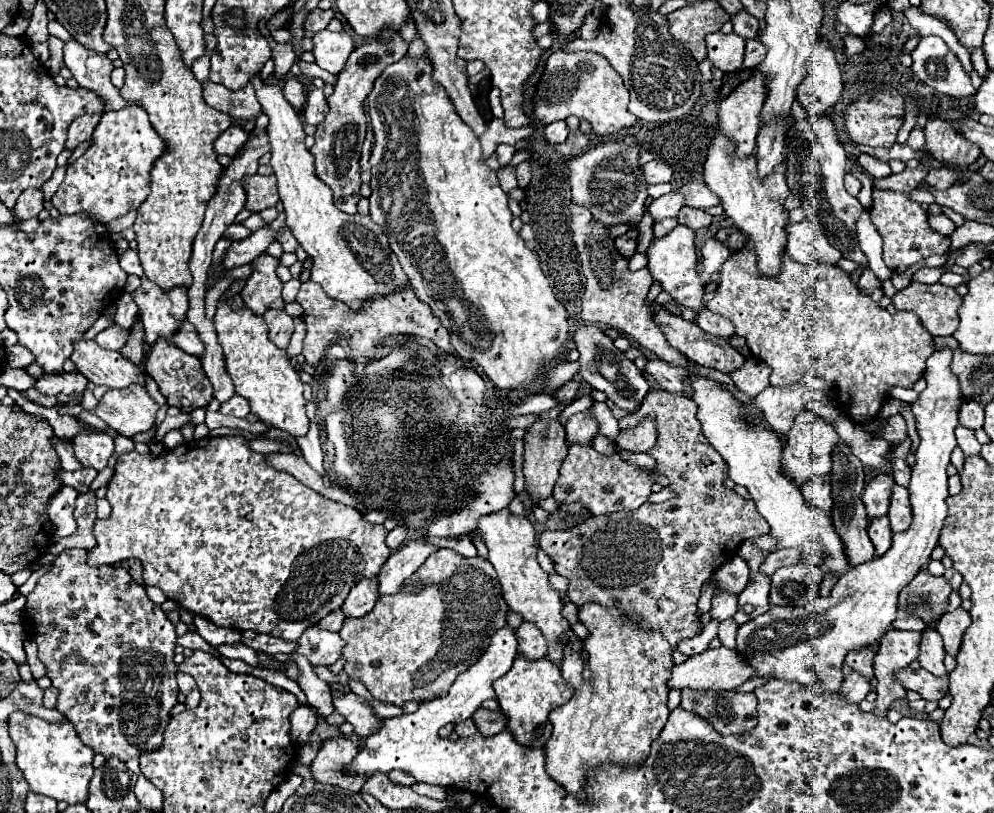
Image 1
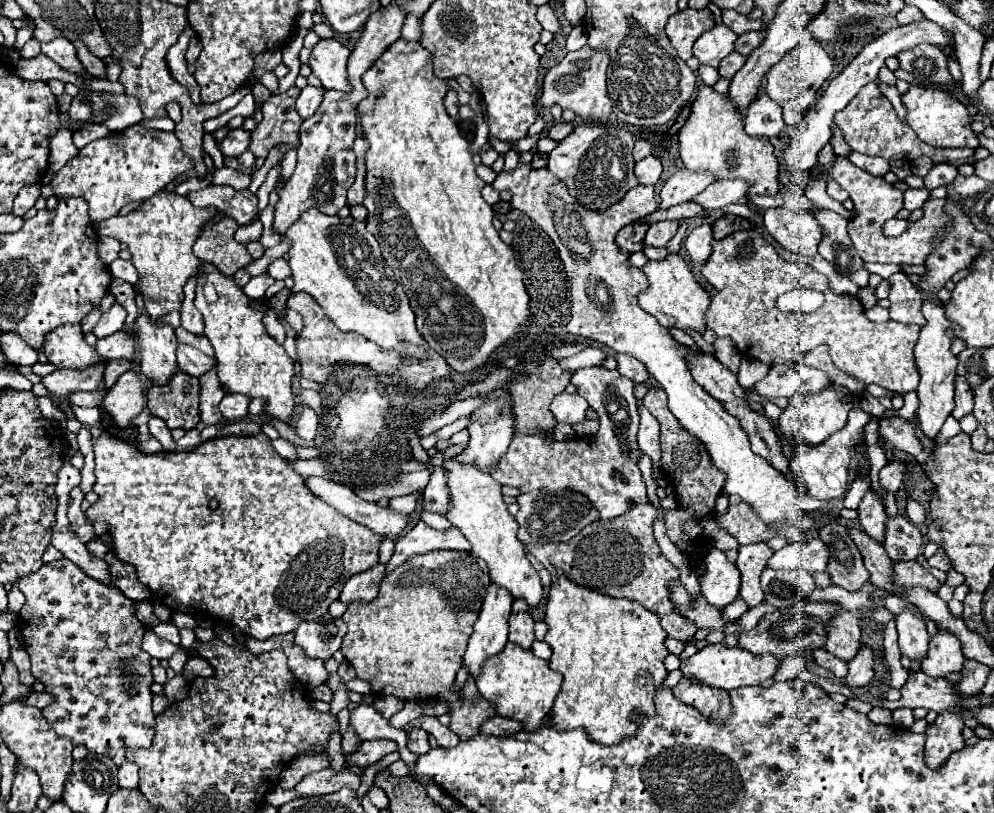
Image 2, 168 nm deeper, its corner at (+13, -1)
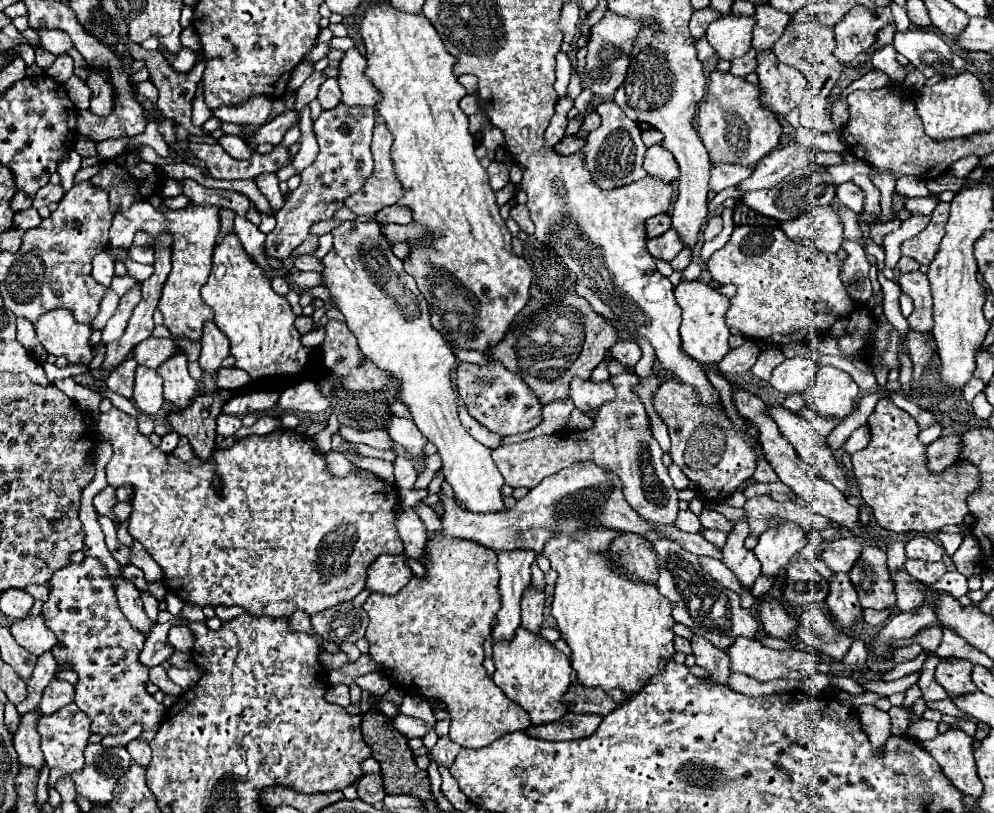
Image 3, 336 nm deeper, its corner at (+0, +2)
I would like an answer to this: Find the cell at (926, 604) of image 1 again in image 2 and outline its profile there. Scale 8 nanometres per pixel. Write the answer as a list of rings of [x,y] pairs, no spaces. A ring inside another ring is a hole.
[[[900,561],[894,563],[894,571],[896,571],[896,583],[900,587],[928,587],[934,593],[940,589],[940,581],[930,575],[930,571],[926,567],[922,567],[916,561]]]

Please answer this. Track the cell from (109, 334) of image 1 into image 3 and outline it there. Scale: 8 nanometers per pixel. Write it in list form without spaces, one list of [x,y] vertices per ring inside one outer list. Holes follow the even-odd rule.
[[[147,338],[133,348],[135,360],[147,368],[157,370],[173,352],[179,352],[179,346],[173,338]]]

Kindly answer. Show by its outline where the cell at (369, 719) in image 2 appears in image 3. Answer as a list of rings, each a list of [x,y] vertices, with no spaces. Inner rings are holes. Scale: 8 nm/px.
[[[403,714],[395,716],[393,724],[407,738],[423,738],[431,730],[429,726],[425,726],[423,720],[417,720],[417,718],[411,718],[411,716],[403,716]]]

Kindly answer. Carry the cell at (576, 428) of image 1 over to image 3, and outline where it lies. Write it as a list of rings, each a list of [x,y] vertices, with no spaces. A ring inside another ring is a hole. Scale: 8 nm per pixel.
[[[581,378],[571,380],[571,398],[575,406],[583,412],[599,408],[601,404],[615,400],[615,394],[617,392],[609,380],[603,380],[603,382],[591,382]]]

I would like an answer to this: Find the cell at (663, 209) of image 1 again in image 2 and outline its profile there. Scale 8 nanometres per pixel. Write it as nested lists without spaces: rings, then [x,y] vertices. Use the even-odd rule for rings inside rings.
[[[680,169],[662,187],[658,209],[668,209],[668,207],[680,205],[684,201],[690,201],[694,195],[704,191],[714,181],[716,179],[710,173],[702,173],[702,171],[700,173],[690,173],[686,169]]]

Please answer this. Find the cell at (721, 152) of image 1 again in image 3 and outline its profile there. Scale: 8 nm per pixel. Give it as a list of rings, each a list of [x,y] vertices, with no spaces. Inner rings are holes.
[[[717,68],[709,74],[707,94],[697,110],[699,138],[705,144],[713,164],[731,162],[743,166],[757,166],[765,154],[769,154],[781,136],[781,126],[769,108],[761,108],[761,90],[757,84],[749,84],[745,78],[737,78],[731,72],[719,72]]]

